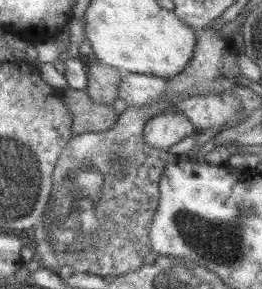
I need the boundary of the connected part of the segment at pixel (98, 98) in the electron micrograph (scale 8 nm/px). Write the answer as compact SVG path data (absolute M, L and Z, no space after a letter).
M100 61L88 69L89 85L86 91L90 97L100 105L112 105L119 98L120 83L125 73Z

